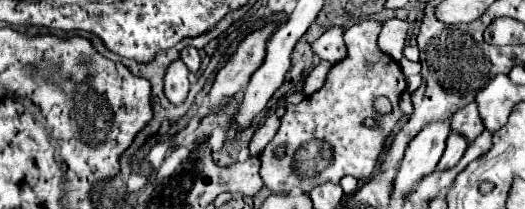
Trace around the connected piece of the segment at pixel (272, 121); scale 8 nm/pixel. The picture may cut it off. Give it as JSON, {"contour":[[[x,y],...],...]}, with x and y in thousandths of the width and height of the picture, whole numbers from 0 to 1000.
{"contour":[[[514,550],[514,560],[507,569],[503,608],[495,608],[495,617],[484,636],[480,675],[476,675],[476,732],[480,732],[480,742],[491,742],[491,732],[510,694],[510,675],[518,675],[518,656],[522,656],[526,627],[530,627],[530,598],[533,598],[533,579],[530,579],[526,550]]]}

